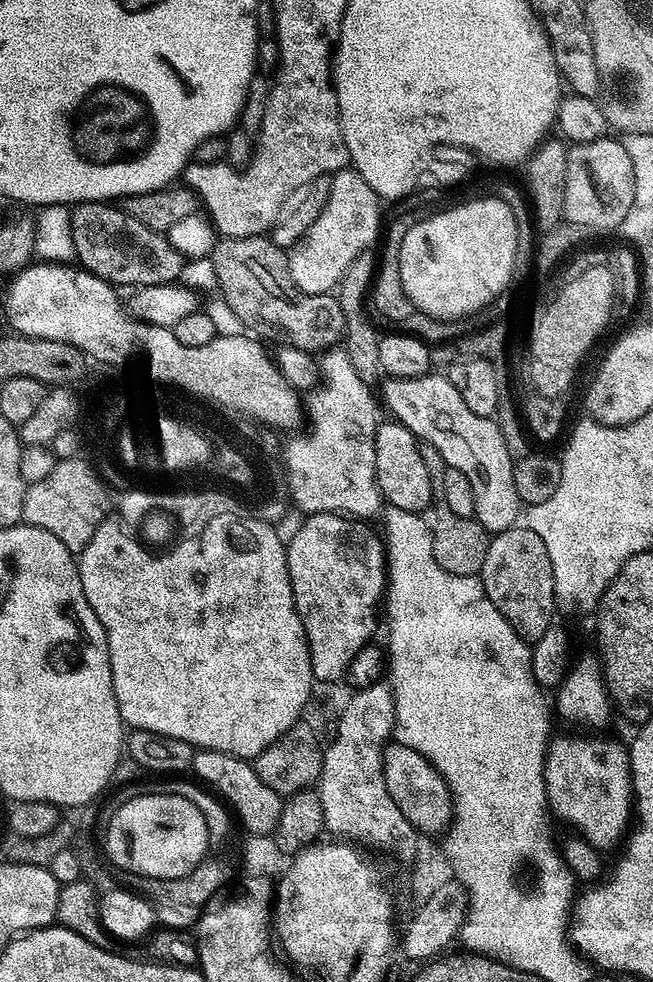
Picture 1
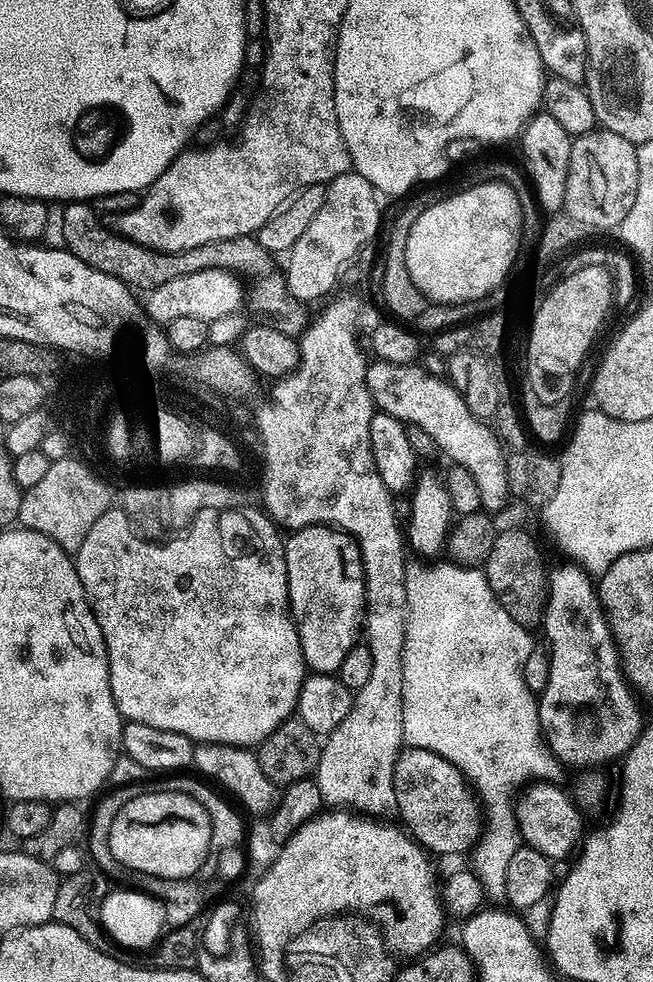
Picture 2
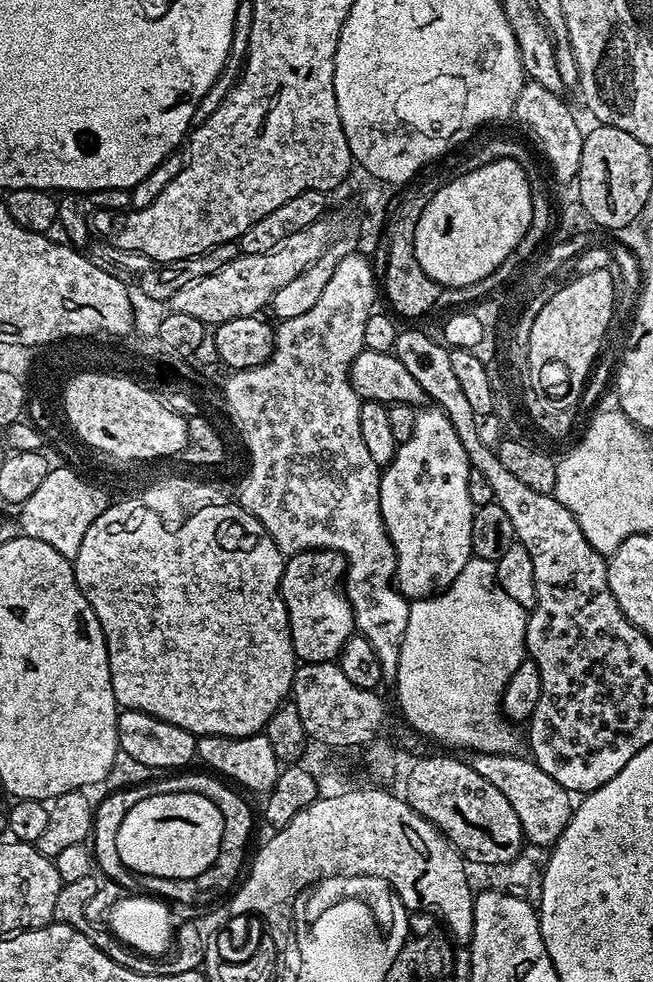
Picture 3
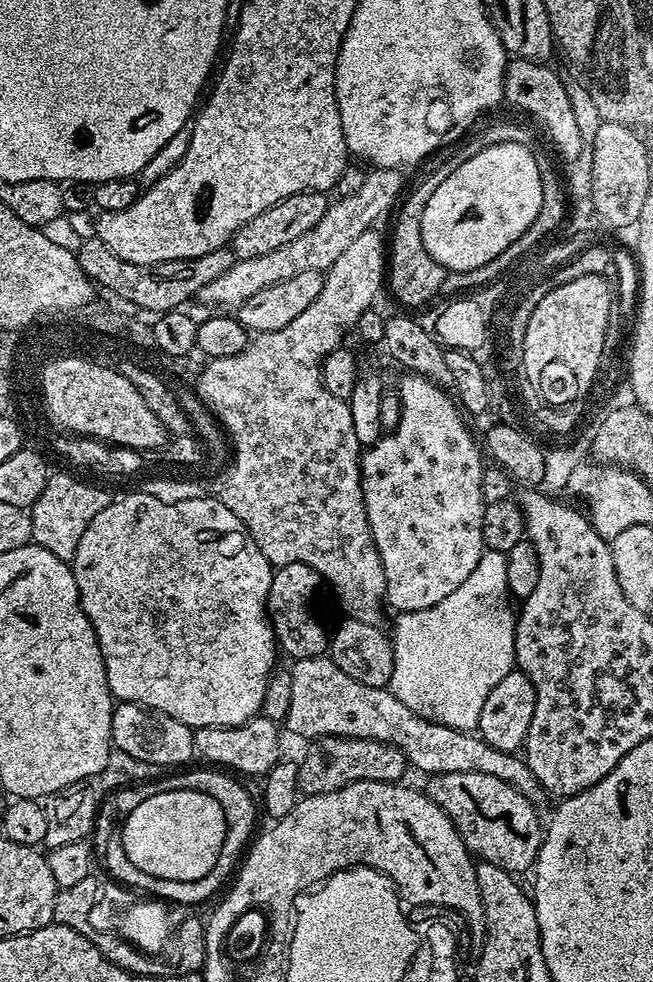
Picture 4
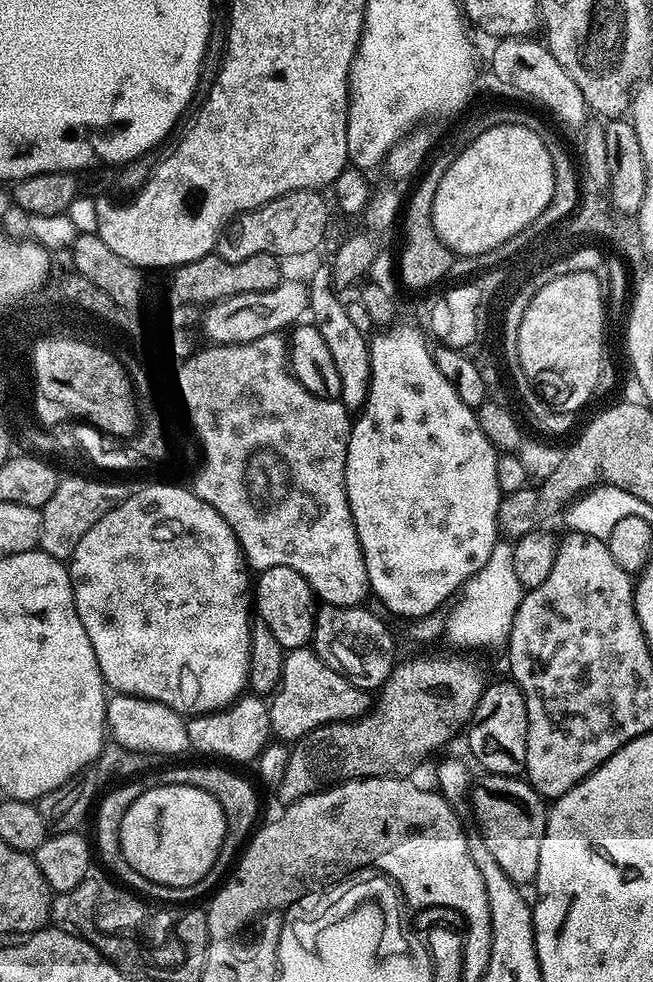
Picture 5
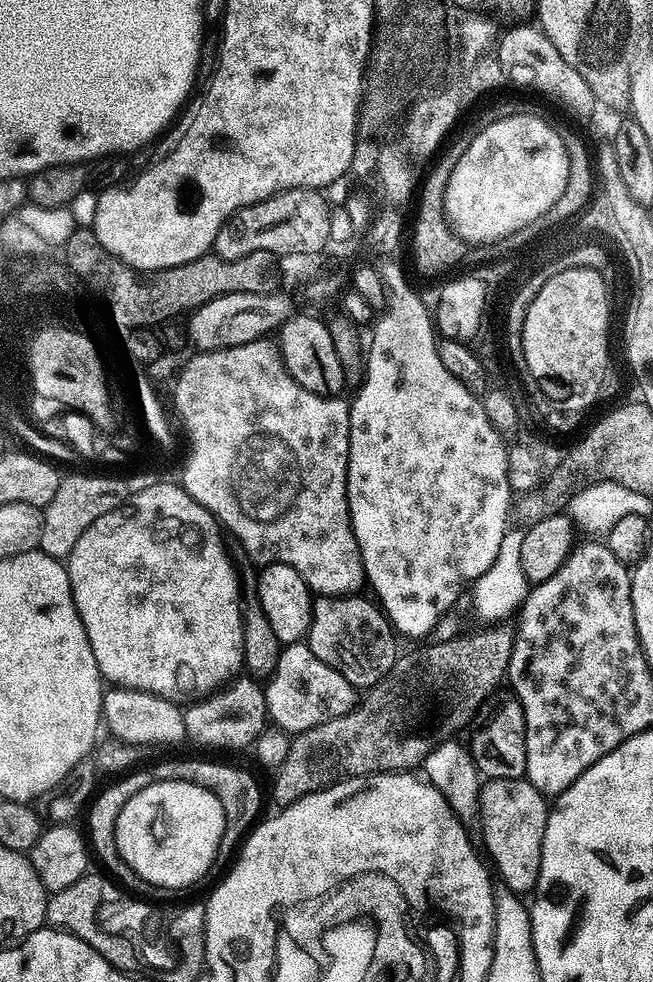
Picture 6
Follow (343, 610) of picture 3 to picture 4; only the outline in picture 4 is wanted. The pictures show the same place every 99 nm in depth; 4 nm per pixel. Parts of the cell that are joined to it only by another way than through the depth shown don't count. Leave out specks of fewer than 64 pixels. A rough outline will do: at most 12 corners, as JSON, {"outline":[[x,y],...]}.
{"outline":[[302,562],[272,573],[268,610],[281,653],[323,656],[322,577]]}

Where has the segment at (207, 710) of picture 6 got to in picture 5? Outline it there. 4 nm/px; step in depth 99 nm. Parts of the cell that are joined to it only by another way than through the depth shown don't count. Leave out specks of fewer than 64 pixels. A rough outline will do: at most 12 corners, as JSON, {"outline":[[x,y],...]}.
{"outline":[[245,694],[187,721],[194,753],[255,761],[273,739],[267,699]]}

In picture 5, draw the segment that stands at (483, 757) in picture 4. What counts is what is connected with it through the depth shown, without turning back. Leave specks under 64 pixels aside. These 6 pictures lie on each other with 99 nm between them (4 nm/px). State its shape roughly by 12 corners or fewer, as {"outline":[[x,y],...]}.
{"outline":[[311,647],[284,658],[272,733],[295,742],[369,711]]}

